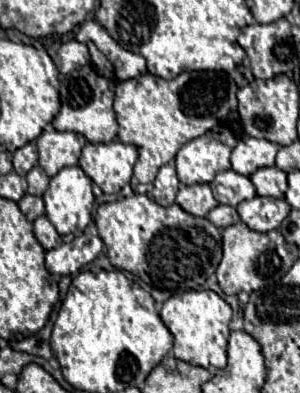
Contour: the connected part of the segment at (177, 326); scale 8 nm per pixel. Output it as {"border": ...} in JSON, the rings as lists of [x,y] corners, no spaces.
{"border":[[[189,290],[171,296],[161,308],[161,320],[175,338],[175,358],[207,368],[221,370],[227,366],[227,336],[231,322],[231,306],[213,290]]]}

